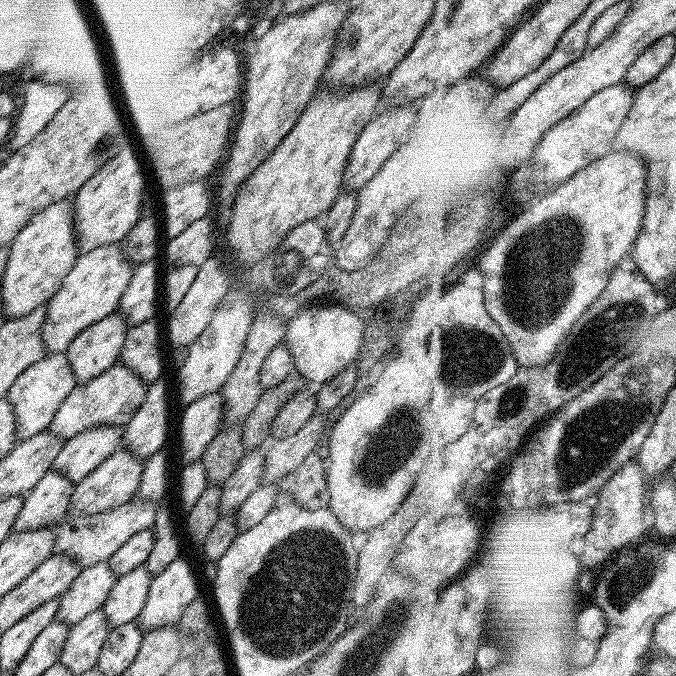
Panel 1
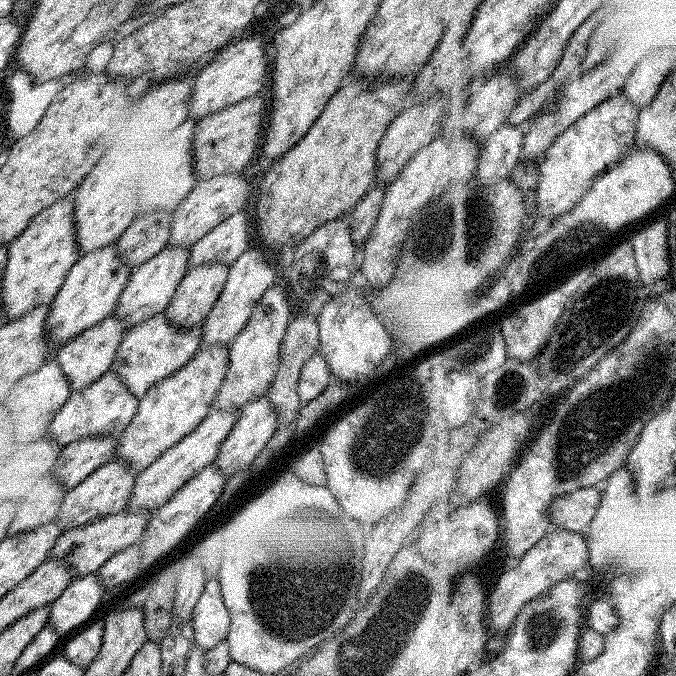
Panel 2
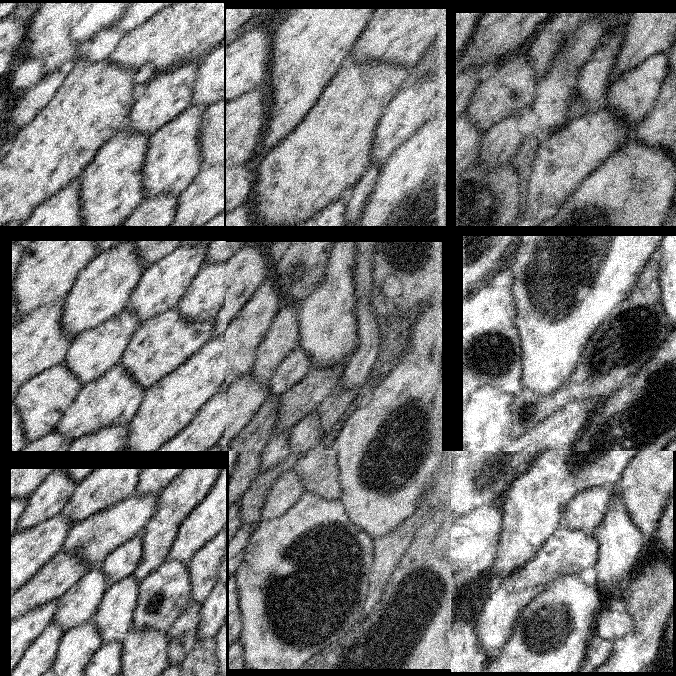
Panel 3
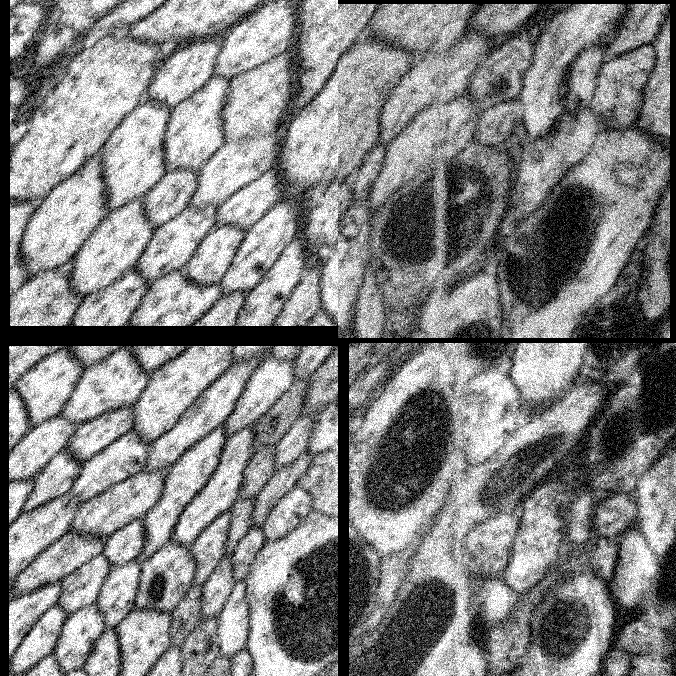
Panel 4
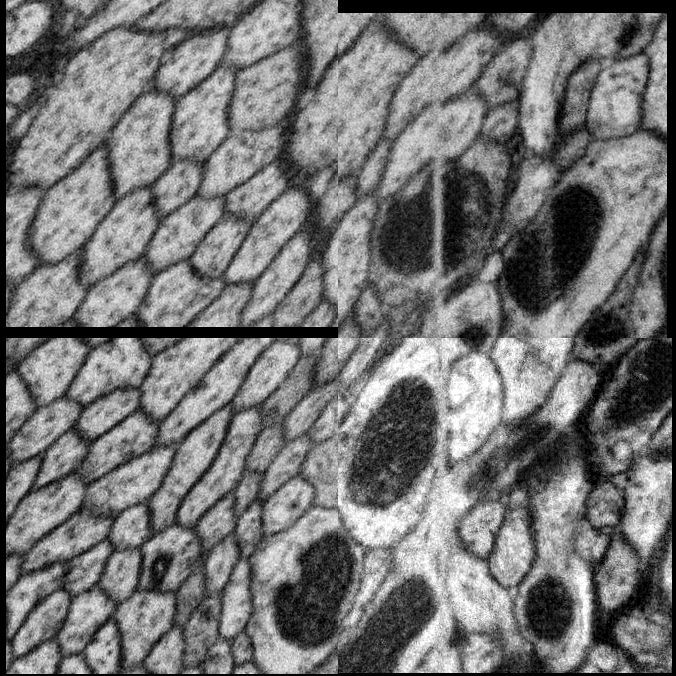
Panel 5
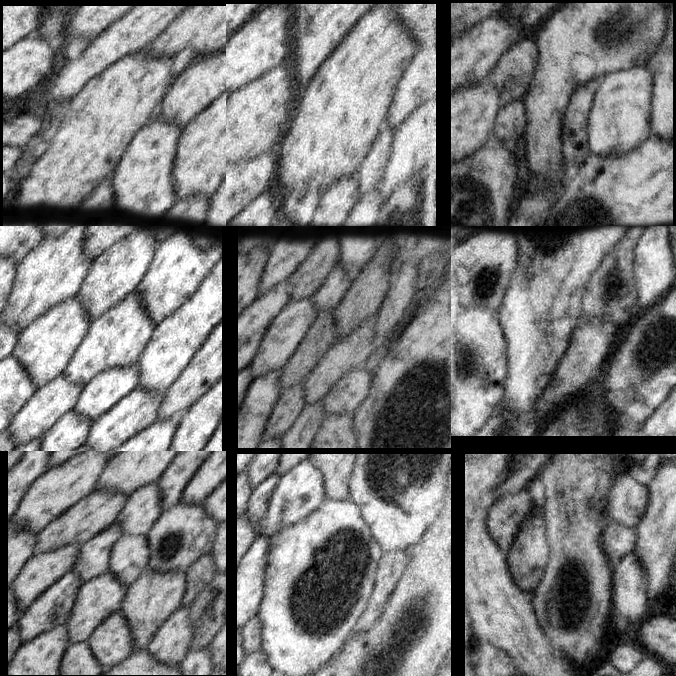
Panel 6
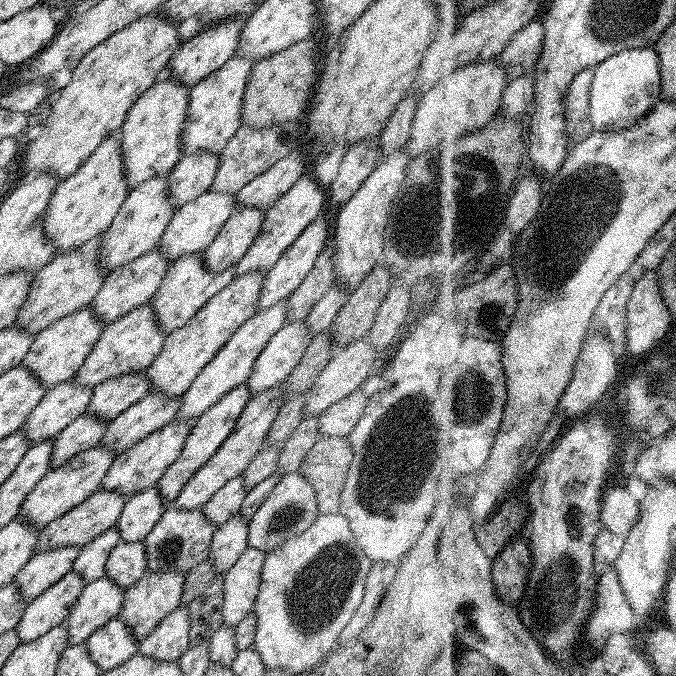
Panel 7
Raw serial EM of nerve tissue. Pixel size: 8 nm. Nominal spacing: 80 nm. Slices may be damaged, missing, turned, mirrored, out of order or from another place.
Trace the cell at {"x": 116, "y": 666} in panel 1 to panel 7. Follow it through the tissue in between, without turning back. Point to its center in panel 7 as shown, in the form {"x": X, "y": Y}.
{"x": 112, "y": 645}

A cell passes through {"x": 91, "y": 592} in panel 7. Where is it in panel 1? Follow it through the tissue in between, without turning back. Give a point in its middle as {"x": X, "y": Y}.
{"x": 85, "y": 639}

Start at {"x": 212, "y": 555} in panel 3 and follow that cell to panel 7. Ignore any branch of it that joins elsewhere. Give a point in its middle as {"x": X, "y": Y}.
{"x": 227, "y": 504}

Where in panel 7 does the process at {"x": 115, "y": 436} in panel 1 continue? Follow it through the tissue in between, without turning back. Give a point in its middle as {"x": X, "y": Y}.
{"x": 109, "y": 400}

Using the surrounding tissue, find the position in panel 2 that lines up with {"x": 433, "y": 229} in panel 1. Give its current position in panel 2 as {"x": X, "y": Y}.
{"x": 455, "y": 244}

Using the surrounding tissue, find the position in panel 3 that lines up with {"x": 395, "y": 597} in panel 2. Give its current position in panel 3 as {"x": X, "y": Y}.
{"x": 404, "y": 599}

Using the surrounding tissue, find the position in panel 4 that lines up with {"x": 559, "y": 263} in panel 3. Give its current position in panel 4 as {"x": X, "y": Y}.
{"x": 540, "y": 256}

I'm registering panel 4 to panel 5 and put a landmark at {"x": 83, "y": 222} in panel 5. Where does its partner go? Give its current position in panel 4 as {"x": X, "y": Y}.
{"x": 87, "y": 221}

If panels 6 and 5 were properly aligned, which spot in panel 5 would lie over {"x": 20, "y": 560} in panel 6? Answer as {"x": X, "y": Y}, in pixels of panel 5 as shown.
{"x": 18, "y": 569}

